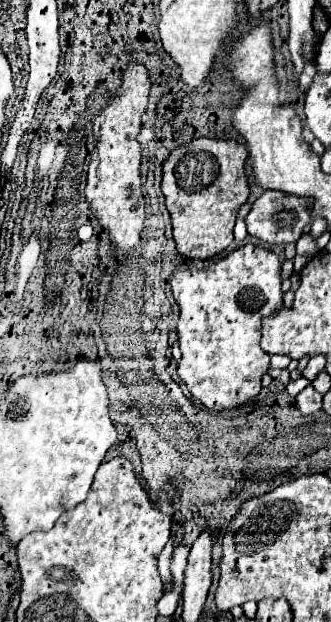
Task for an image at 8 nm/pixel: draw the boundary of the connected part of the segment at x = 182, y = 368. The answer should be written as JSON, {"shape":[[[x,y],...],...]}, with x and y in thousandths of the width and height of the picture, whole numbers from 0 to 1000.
{"shape":[[[767,391],[616,432],[562,423],[526,432],[514,461],[544,494],[532,535],[550,561],[538,603],[622,658],[707,658],[785,632],[785,613],[816,590],[816,571],[785,561],[785,529],[792,513],[852,490],[846,436],[840,410]]]}

